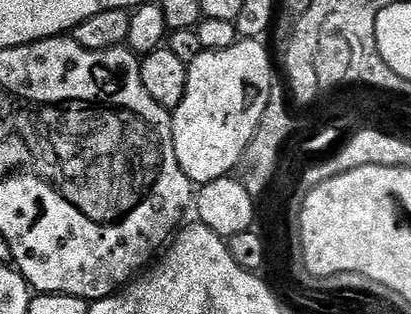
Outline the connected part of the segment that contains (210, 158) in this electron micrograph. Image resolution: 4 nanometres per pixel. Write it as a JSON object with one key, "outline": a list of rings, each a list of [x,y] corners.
{"outline":[[[237,39],[234,47],[226,47],[226,51],[200,53],[198,59],[188,66],[186,95],[182,95],[182,103],[171,110],[172,142],[178,167],[182,167],[182,171],[197,186],[229,176],[239,166],[250,139],[254,139],[262,123],[266,103],[270,103],[270,91],[274,88],[272,57],[264,43],[260,39]]]}

